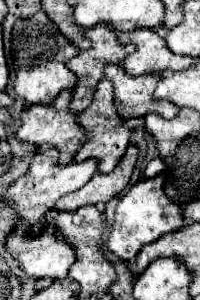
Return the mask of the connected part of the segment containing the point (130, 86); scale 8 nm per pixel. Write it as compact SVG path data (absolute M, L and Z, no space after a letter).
M108 65L104 75L114 83L114 103L124 119L144 117L148 113L158 113L166 119L172 119L180 111L180 107L174 107L170 101L154 99L154 89L160 81L160 73L130 77L124 73L122 65Z

